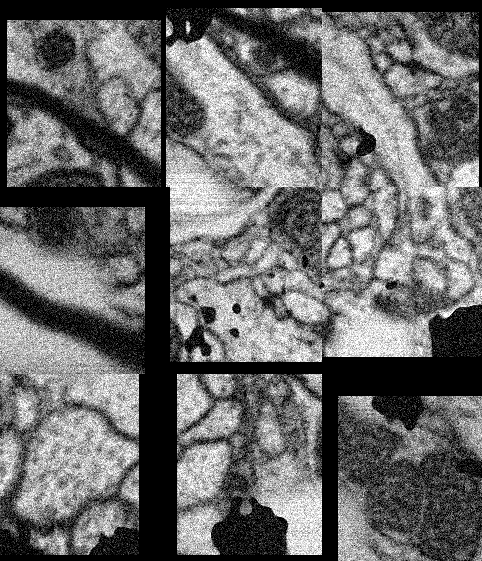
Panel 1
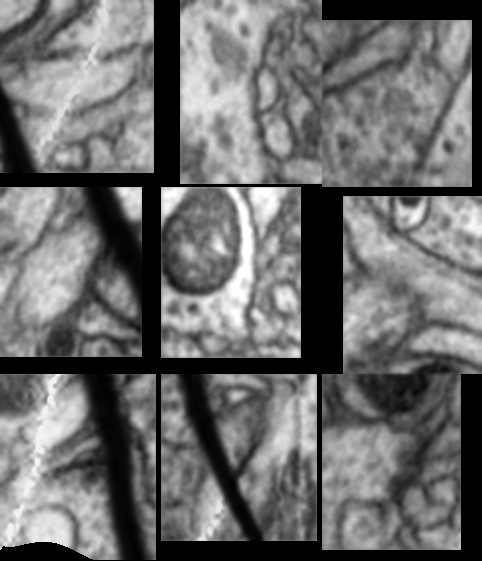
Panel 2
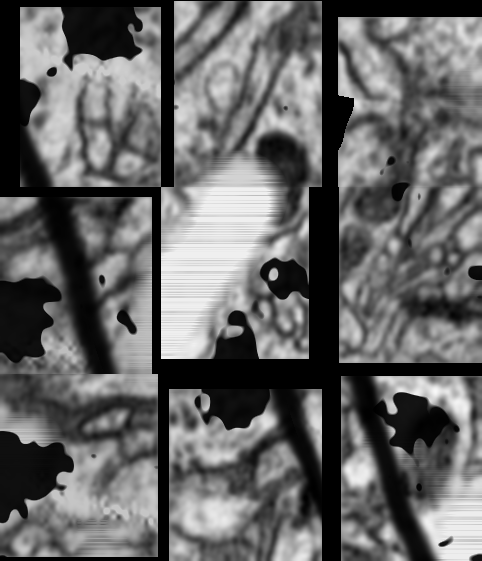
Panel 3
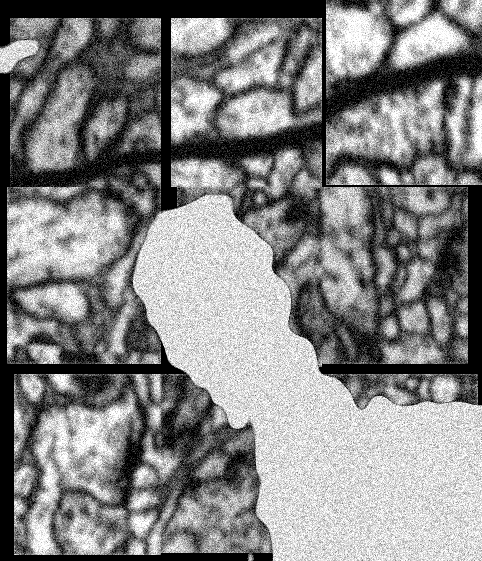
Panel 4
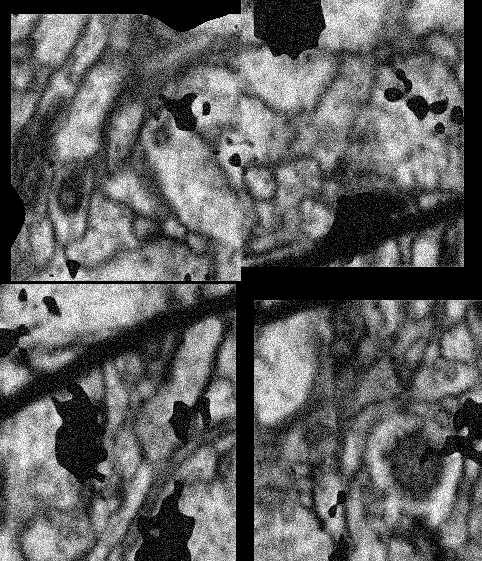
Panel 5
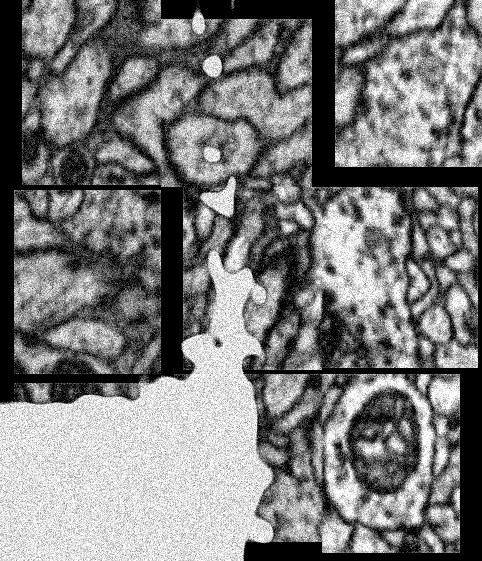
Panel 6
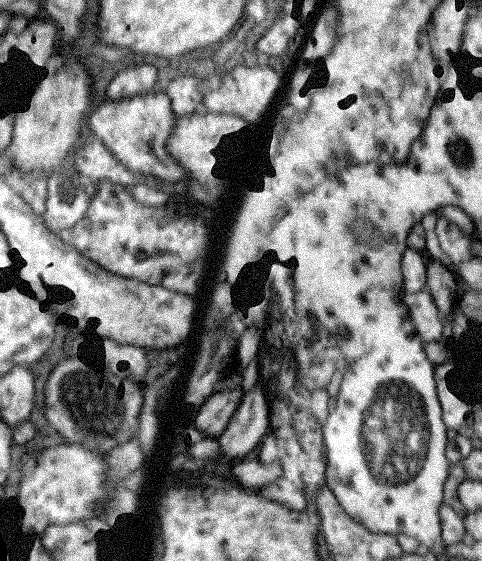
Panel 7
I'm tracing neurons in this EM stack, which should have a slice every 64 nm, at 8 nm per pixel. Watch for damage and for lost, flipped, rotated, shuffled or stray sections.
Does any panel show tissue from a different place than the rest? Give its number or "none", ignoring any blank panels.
1

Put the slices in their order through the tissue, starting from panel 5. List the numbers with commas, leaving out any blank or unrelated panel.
5, 4, 6, 2, 7, 3

